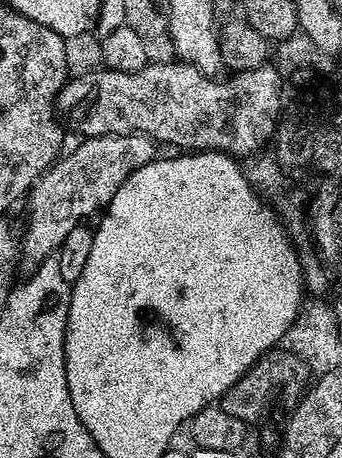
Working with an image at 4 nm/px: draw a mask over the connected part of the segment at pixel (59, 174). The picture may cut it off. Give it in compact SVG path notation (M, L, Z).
M106 135L84 138L76 151L68 150L31 188L31 217L21 247L31 259L46 260L66 244L69 233L94 211L102 212L121 185L137 169L156 158L156 144L145 135Z

